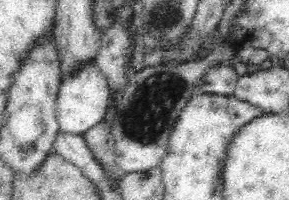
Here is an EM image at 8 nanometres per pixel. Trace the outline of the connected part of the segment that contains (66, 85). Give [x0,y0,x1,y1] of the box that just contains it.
[55,58,110,134]

